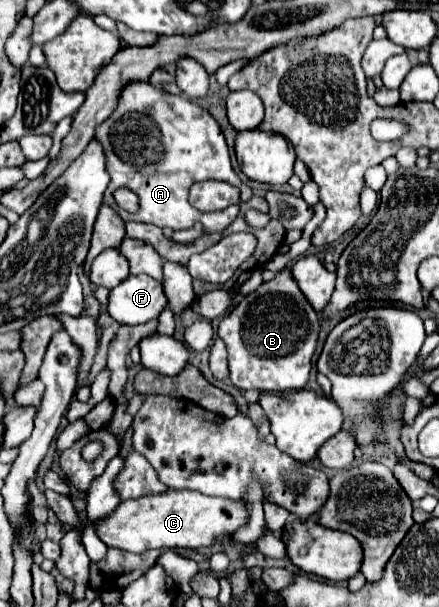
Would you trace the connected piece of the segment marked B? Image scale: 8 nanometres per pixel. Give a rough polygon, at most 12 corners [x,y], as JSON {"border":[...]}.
{"border":[[290,268],[220,322],[232,384],[302,390],[320,316]]}

